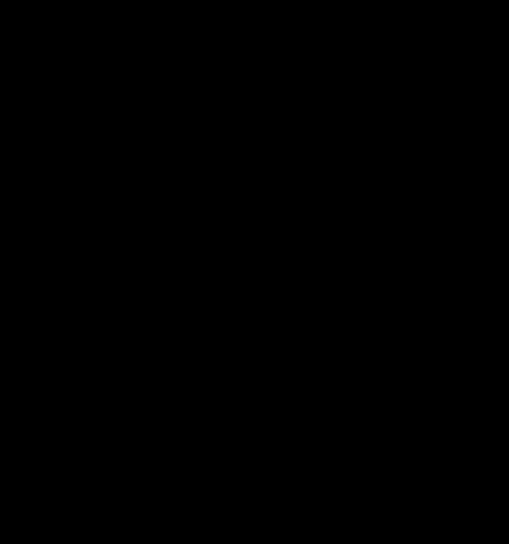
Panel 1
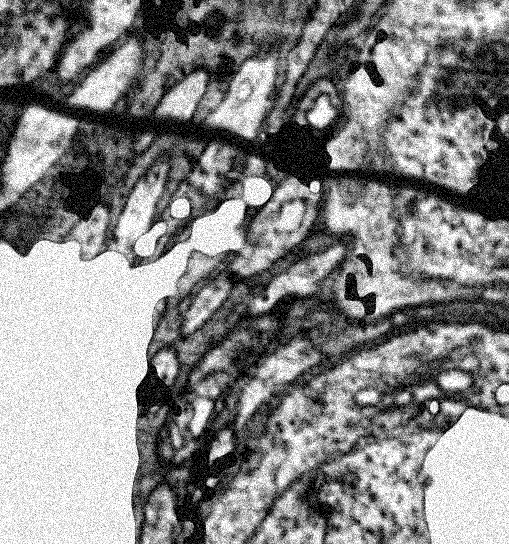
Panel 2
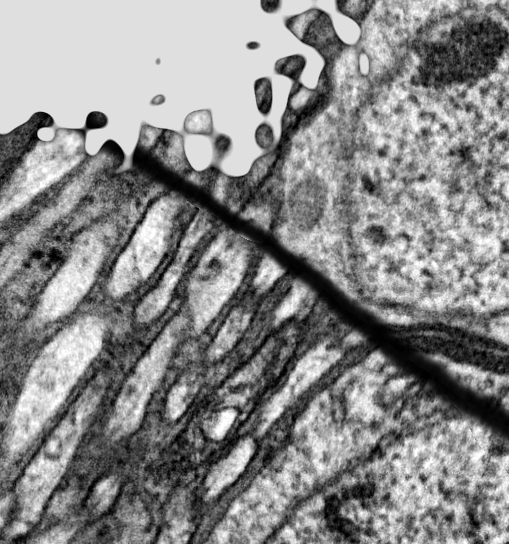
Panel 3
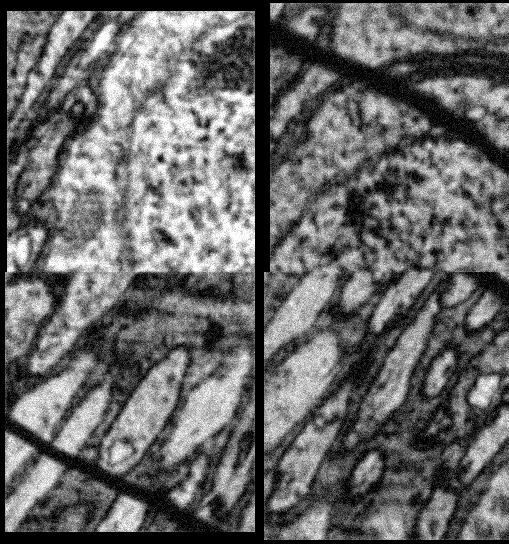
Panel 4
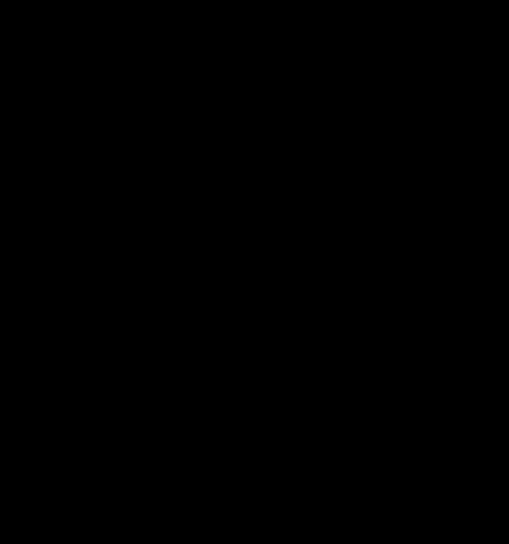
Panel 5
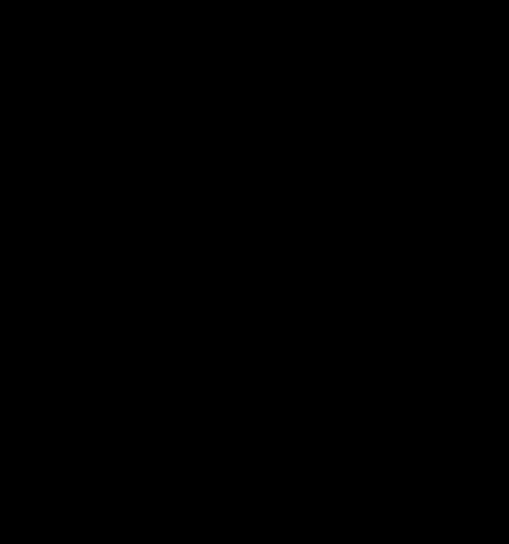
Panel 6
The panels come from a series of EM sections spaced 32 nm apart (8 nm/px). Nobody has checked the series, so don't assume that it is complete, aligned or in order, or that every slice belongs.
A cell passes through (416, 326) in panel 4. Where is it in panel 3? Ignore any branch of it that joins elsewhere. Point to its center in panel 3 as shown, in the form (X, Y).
(128, 411)

